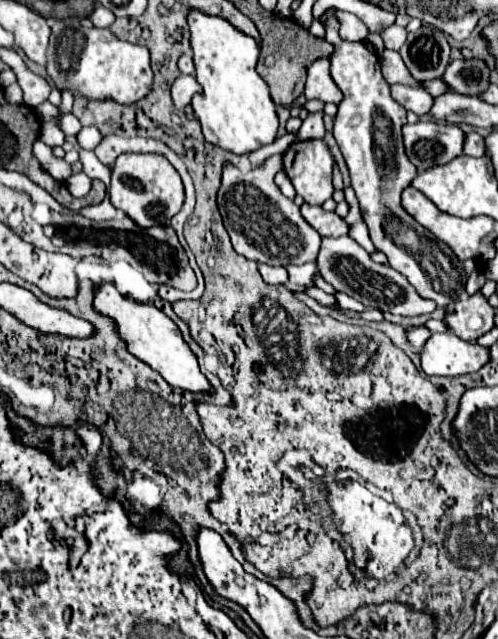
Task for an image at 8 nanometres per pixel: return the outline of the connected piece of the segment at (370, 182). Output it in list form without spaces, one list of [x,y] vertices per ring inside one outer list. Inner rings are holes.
[[[344,40],[338,42],[330,58],[330,64],[332,64],[330,76],[344,94],[342,102],[338,104],[338,112],[334,116],[334,138],[350,170],[350,184],[356,192],[356,198],[360,202],[360,212],[364,214],[364,222],[370,230],[370,240],[380,252],[388,256],[394,270],[398,270],[408,278],[408,282],[412,282],[412,286],[422,298],[434,300],[440,308],[446,308],[448,304],[456,302],[464,292],[466,276],[462,272],[462,264],[456,260],[456,282],[452,284],[440,282],[442,268],[436,270],[434,266],[434,276],[432,276],[432,270],[428,274],[424,268],[426,264],[422,264],[414,254],[410,254],[406,246],[396,244],[392,236],[384,234],[384,218],[396,216],[406,226],[426,236],[426,240],[436,242],[436,238],[430,238],[430,232],[418,228],[414,218],[410,218],[406,210],[400,206],[400,192],[416,176],[416,168],[404,156],[404,144],[402,144],[402,132],[400,132],[400,126],[406,124],[406,110],[390,96],[390,84],[380,74],[380,58],[374,52],[370,52],[364,42],[344,42]],[[442,284],[446,284],[446,288],[450,286],[450,290],[442,290]]]

